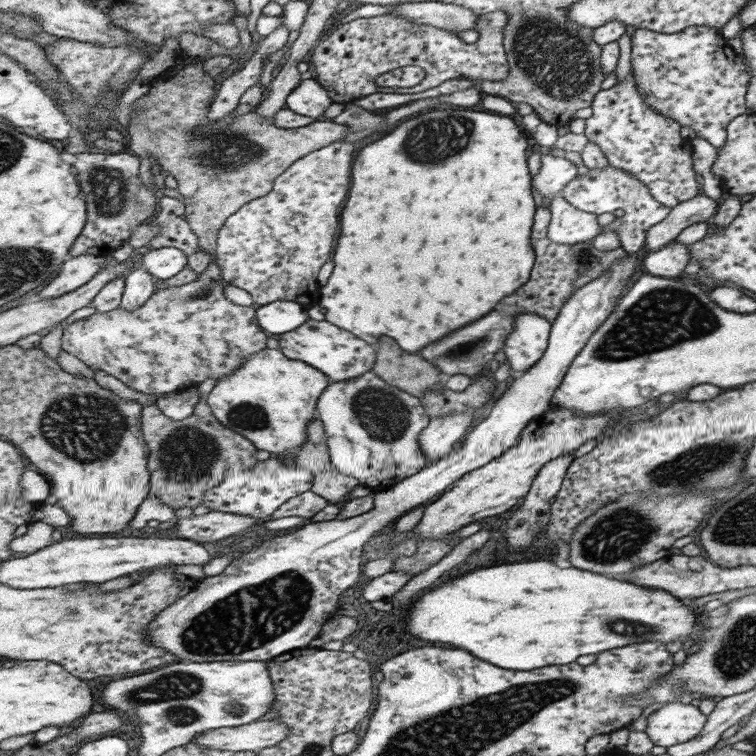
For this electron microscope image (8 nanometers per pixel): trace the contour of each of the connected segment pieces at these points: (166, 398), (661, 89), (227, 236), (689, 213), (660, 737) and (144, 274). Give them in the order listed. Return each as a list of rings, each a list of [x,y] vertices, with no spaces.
[[[197,385],[188,389],[170,392],[157,397],[158,407],[173,420],[185,420],[193,416],[195,406],[199,404],[199,388]]]
[[[688,26],[679,32],[673,34],[661,34],[659,31],[652,31],[647,29],[631,29],[630,37],[630,72],[631,76],[635,79],[635,86],[638,87],[639,95],[645,100],[647,106],[655,112],[671,118],[671,122],[677,122],[680,127],[689,127],[695,133],[695,138],[703,138],[707,140],[711,146],[717,149],[725,143],[725,128],[727,124],[741,114],[747,113],[744,106],[744,96],[746,94],[747,85],[750,81],[749,72],[746,70],[746,65],[739,60],[735,52],[727,45],[727,39],[724,39],[719,29],[711,28],[710,26]]]
[[[337,141],[321,150],[311,152],[294,163],[283,175],[276,178],[274,189],[257,200],[242,206],[232,214],[218,235],[216,262],[222,267],[223,278],[252,295],[260,307],[272,302],[287,300],[312,307],[320,305],[321,289],[317,276],[323,264],[331,258],[337,238],[341,236],[341,212],[351,190],[351,168],[355,160],[355,144]]]
[[[697,195],[689,200],[670,207],[670,212],[659,222],[659,226],[651,226],[647,234],[645,248],[650,251],[659,250],[665,244],[675,240],[677,235],[696,222],[708,223],[714,216],[717,202],[705,195]]]
[[[671,702],[654,707],[639,723],[653,746],[673,746],[691,740],[706,718],[690,703]]]
[[[135,269],[125,275],[126,289],[122,298],[121,308],[137,310],[156,293],[158,279],[146,269]]]

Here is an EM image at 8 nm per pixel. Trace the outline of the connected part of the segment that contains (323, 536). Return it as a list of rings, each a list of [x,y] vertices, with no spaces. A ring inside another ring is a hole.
[[[627,253],[625,257],[620,260],[616,260],[598,279],[592,280],[589,284],[577,289],[573,293],[573,296],[567,299],[565,306],[562,308],[562,312],[559,313],[559,316],[552,324],[550,344],[547,347],[546,353],[543,355],[542,360],[537,362],[535,366],[532,366],[530,370],[527,371],[522,377],[513,380],[506,385],[492,406],[489,416],[484,421],[481,421],[469,434],[467,434],[463,444],[455,448],[447,457],[443,457],[437,462],[429,464],[429,466],[423,469],[420,473],[414,474],[412,477],[405,478],[405,480],[402,480],[399,484],[393,485],[389,490],[377,490],[374,495],[375,506],[365,514],[343,520],[332,519],[315,523],[309,522],[309,524],[305,524],[305,526],[297,528],[293,531],[293,533],[286,532],[285,535],[275,537],[274,539],[269,539],[268,541],[263,542],[260,547],[251,549],[249,552],[244,552],[240,557],[236,557],[235,560],[232,559],[232,563],[229,564],[229,566],[223,571],[223,574],[219,574],[215,577],[203,578],[201,584],[198,586],[199,590],[195,590],[195,594],[189,594],[187,598],[181,598],[175,606],[171,606],[171,610],[163,610],[163,614],[159,614],[159,618],[157,618],[155,622],[151,622],[151,644],[153,644],[153,646],[159,646],[159,648],[165,648],[165,650],[170,651],[171,654],[181,656],[182,662],[221,662],[229,660],[270,661],[272,658],[281,656],[286,652],[291,653],[295,650],[309,648],[315,638],[323,636],[326,622],[335,616],[337,602],[339,602],[339,598],[341,598],[343,591],[355,586],[355,584],[359,582],[359,576],[361,576],[361,573],[365,574],[365,572],[361,572],[361,563],[366,563],[364,558],[364,549],[366,548],[366,544],[375,535],[380,533],[385,526],[389,526],[393,520],[398,520],[401,516],[405,516],[409,510],[413,510],[413,508],[417,508],[421,505],[429,504],[432,500],[435,500],[439,496],[446,493],[452,488],[454,482],[461,480],[466,474],[469,474],[478,468],[483,468],[483,466],[487,466],[491,461],[494,461],[495,458],[499,458],[502,454],[505,454],[510,447],[515,446],[518,443],[518,440],[522,436],[522,432],[527,428],[527,426],[529,426],[529,424],[531,424],[531,421],[533,421],[534,418],[545,414],[547,410],[550,409],[550,404],[552,403],[554,394],[561,386],[563,380],[565,380],[567,372],[571,370],[570,368],[574,363],[575,357],[583,350],[583,348],[585,348],[585,345],[590,341],[590,338],[594,335],[594,332],[607,320],[607,318],[610,317],[611,313],[615,312],[616,306],[621,300],[619,296],[621,296],[623,288],[627,286],[627,282],[631,280],[631,276],[633,276],[633,270],[635,270],[635,268],[637,268],[637,258],[635,258],[635,256],[630,256],[629,253]]]

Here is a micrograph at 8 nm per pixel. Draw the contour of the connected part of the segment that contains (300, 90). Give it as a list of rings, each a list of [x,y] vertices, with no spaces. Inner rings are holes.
[[[316,78],[305,79],[287,98],[287,108],[293,112],[322,120],[325,110],[333,104],[329,91]]]

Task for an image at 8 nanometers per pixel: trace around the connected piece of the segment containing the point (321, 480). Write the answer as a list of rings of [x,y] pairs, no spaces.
[[[320,418],[310,422],[306,444],[288,458],[292,464],[313,471],[317,481],[312,491],[328,499],[330,504],[338,504],[338,501],[342,501],[347,494],[361,485],[355,477],[343,475],[336,469],[330,457],[326,427]]]

